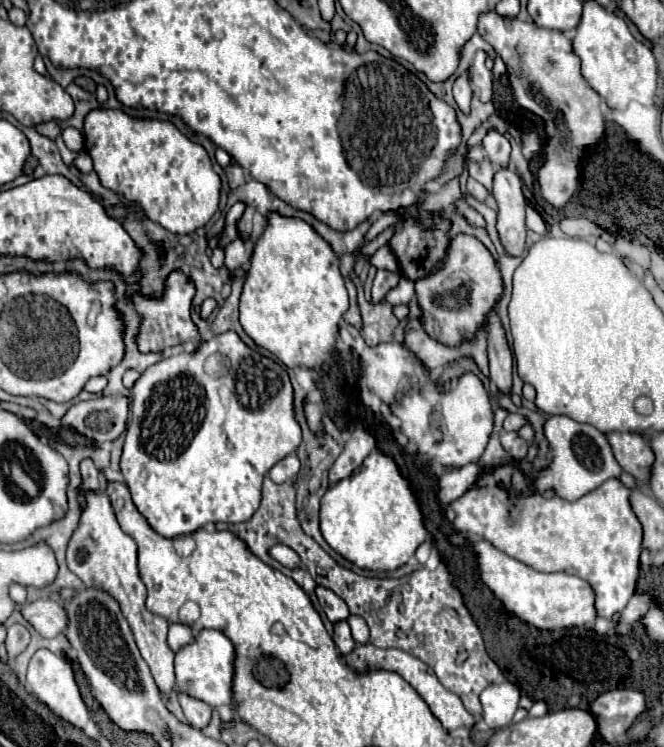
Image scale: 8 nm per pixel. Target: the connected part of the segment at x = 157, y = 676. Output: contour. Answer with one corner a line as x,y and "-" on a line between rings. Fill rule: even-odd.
107,489
97,491
85,491
85,509
81,511
81,519
77,529
73,531
73,537
67,545
67,567
85,583
85,587
103,587
109,595
113,595
123,615
127,617
137,647
143,655
143,659
149,663
153,679
161,693
169,693
175,685
175,673
173,673
173,657
175,653
167,645
167,619
151,613
145,607
147,589
137,573
137,545
135,541
121,531
115,511
111,507
111,499
107,495

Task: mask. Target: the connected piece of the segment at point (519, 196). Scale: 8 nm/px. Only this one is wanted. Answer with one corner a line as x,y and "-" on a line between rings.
499,169
493,181
493,197
497,201
497,233
505,251
513,257
525,253
525,197
521,179
513,169

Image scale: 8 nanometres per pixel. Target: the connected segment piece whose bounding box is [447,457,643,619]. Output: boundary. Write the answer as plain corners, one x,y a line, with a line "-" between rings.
535,457
531,473
525,473
519,467
519,461
511,461
507,465
487,467
479,473
477,481
447,507
447,517
453,529
477,535
481,539
487,539
493,547
499,551
527,563
529,567
543,571
543,573
569,573
575,577
581,577
591,585
595,591
595,609
599,617
611,619
613,615
621,613
635,593
635,583
639,577
639,553
641,553
641,523
637,515
631,509
629,495
631,489
625,487
619,479
609,479
605,485
595,489
593,493
585,495
579,501
565,501
561,497
545,499
541,493
537,493
537,477
539,473
549,467
547,457

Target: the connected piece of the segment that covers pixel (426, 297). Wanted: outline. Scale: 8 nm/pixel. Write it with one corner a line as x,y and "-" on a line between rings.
455,235
449,241
447,253
429,277
415,281
415,295
421,307
421,325
433,339
445,345
459,345
463,339
471,339
485,323
487,313
495,307
503,293
501,273
495,259
485,245
471,235

